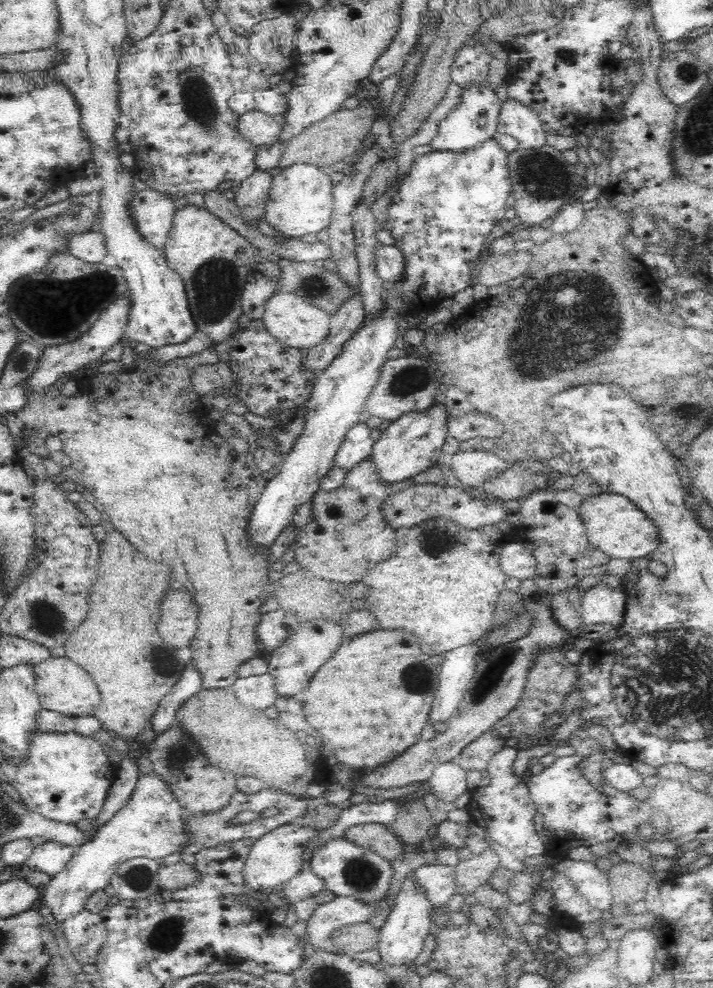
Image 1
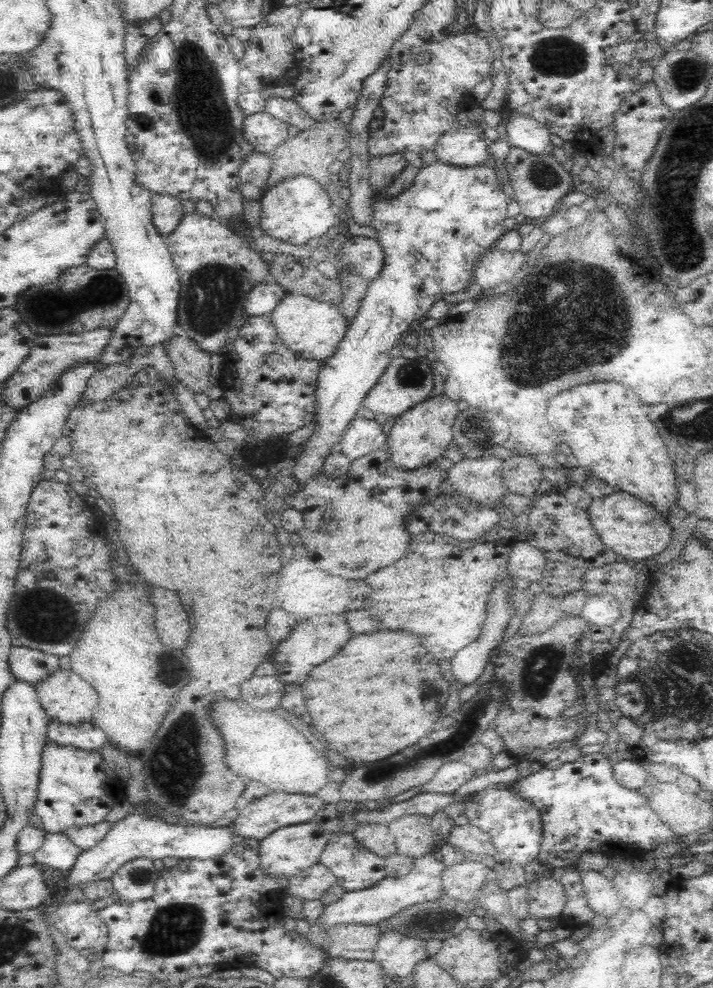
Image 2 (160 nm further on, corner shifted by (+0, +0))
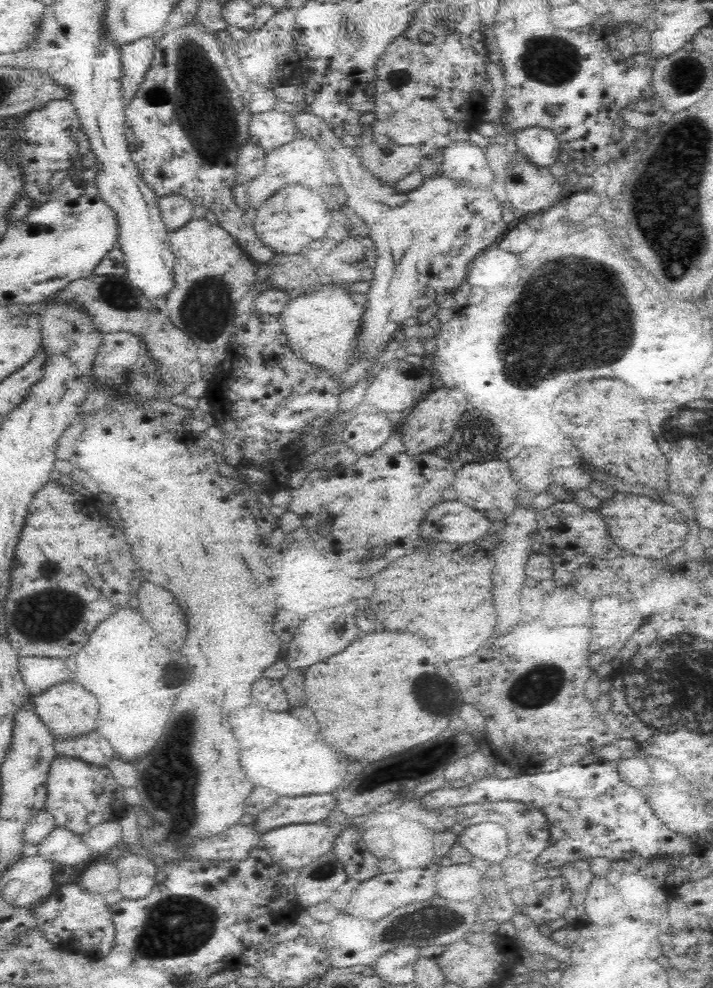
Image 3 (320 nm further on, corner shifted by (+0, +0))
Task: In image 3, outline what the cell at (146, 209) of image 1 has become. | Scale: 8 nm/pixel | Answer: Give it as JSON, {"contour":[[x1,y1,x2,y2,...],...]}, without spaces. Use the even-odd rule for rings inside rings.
{"contour":[[180,195,159,197,157,203,160,207,162,221,169,232,182,228,200,213,194,203]]}

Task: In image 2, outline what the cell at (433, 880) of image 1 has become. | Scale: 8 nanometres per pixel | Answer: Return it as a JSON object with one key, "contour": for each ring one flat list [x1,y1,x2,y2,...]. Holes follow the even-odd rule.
{"contour":[[428,854,416,859,414,868,406,876,396,878,387,876,370,888,346,891,339,900,324,906,324,912,314,923,316,936,324,940,328,930,334,925,350,923,377,925,413,904,430,902,440,898,444,894,441,876,446,867,442,861,438,862,433,855]]}

